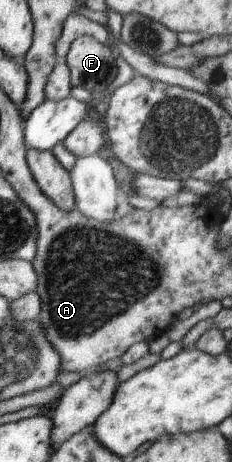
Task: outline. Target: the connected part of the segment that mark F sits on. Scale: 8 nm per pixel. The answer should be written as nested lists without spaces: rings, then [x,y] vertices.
[[[80,35],[73,40],[65,60],[70,69],[72,88],[85,88],[90,93],[104,92],[118,76],[111,48],[90,35]]]

